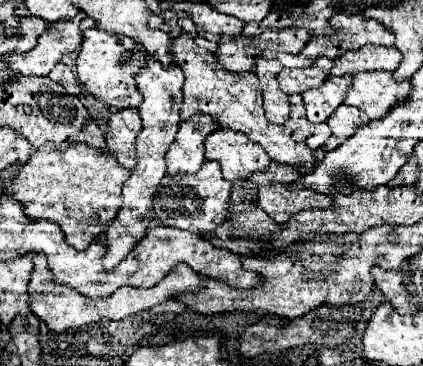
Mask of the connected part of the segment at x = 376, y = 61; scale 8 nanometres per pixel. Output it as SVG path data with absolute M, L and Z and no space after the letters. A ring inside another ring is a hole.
M365 46L363 50L351 50L335 58L331 74L343 76L343 74L369 72L369 70L393 72L393 68L397 68L397 62L401 62L401 54L397 52L397 48Z

